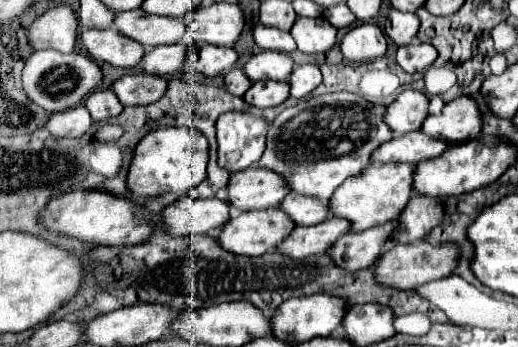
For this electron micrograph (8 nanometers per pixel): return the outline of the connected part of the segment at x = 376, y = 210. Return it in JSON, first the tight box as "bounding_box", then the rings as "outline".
{"bounding_box":[329,163,413,231],"outline":[[[371,163],[367,171],[355,175],[353,179],[345,179],[341,187],[329,199],[329,211],[335,217],[343,217],[349,221],[349,231],[365,231],[375,225],[383,225],[387,221],[397,219],[397,215],[405,209],[411,193],[413,193],[413,163]]]}

